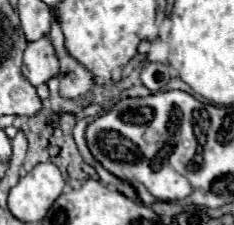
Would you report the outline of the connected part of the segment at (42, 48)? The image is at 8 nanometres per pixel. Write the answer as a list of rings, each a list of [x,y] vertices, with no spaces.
[[[40,38],[38,42],[28,42],[22,62],[22,74],[30,80],[32,86],[40,86],[50,78],[58,76],[60,60],[50,38]]]

